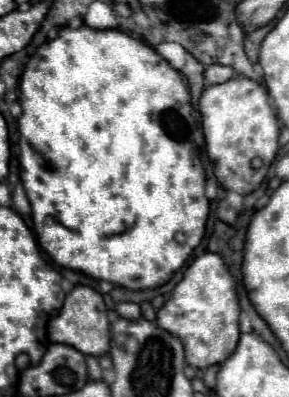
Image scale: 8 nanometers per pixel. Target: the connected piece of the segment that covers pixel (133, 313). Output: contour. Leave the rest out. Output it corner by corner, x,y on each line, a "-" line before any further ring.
119,303
116,311
121,317
129,320
136,320
141,316
140,306
134,303

